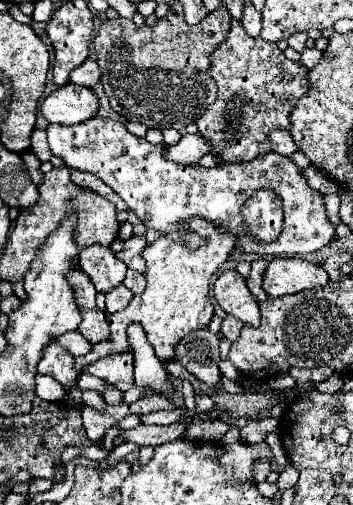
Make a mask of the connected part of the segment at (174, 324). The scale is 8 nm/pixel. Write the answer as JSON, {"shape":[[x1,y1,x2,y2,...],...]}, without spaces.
{"shape":[[189,220,189,228,193,232,205,232,209,236,207,244,201,246,197,252,189,252,183,244,177,244,175,240,169,240,169,236,161,236,157,242,149,244,143,250,143,258,147,262,147,288,143,294,135,296,131,304,115,314,107,314,107,322,111,326,109,340,103,340,93,346,93,352,89,356,77,356,75,368,81,372,85,364,91,364,91,360,97,360,101,356,109,354,123,354,131,352,127,328,131,324,141,324,147,340,155,348,155,354,161,362,169,362,175,358,173,348,179,344,181,338,185,338,193,330,207,328,213,318,213,304,209,300,209,282,211,276,221,268,221,264,227,260,227,256,233,250,235,236,229,232,213,232,205,220]]}

